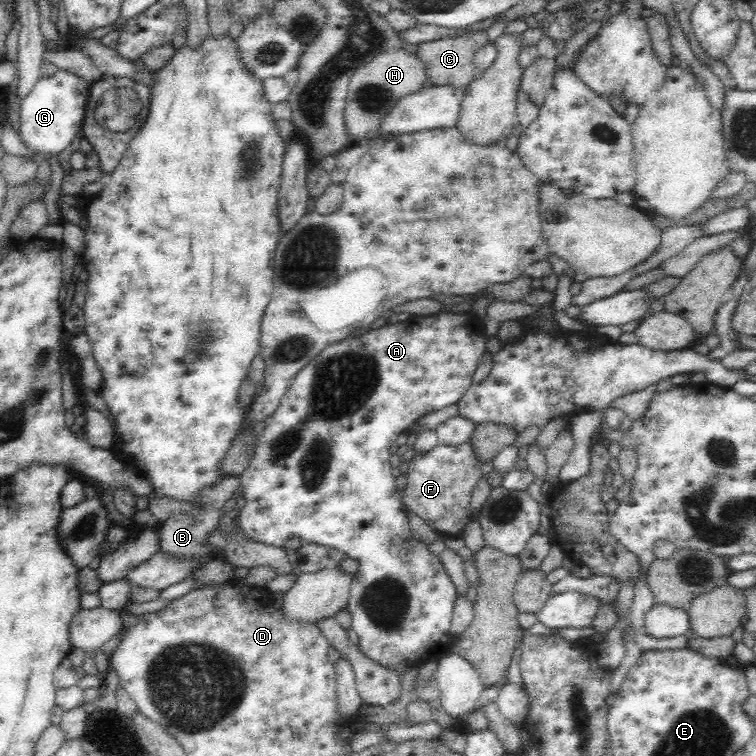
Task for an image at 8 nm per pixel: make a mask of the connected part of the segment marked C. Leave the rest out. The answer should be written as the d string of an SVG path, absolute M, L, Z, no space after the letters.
M466 29L456 35L419 44L416 54L426 63L426 74L434 85L454 85L456 89L464 91L478 75L473 65L475 52L488 42L486 29Z

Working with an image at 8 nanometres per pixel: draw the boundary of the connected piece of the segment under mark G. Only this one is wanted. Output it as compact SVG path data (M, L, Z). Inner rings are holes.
M58 69L48 77L42 77L32 92L20 102L20 133L30 150L58 155L68 148L80 132L87 109L91 83L80 78L74 71Z

